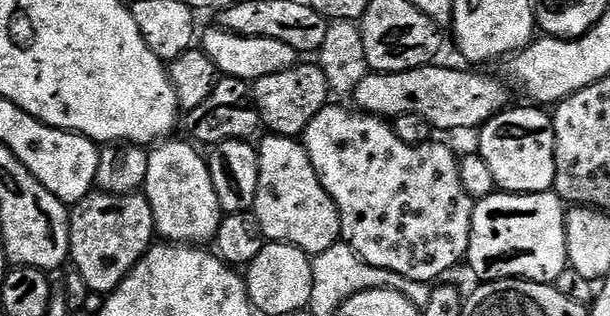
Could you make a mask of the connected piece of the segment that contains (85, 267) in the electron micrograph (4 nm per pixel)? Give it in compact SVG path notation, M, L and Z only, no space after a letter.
M96 190L74 204L71 217L70 262L85 277L91 291L110 293L141 261L143 254L156 242L153 209L146 195L110 195Z

